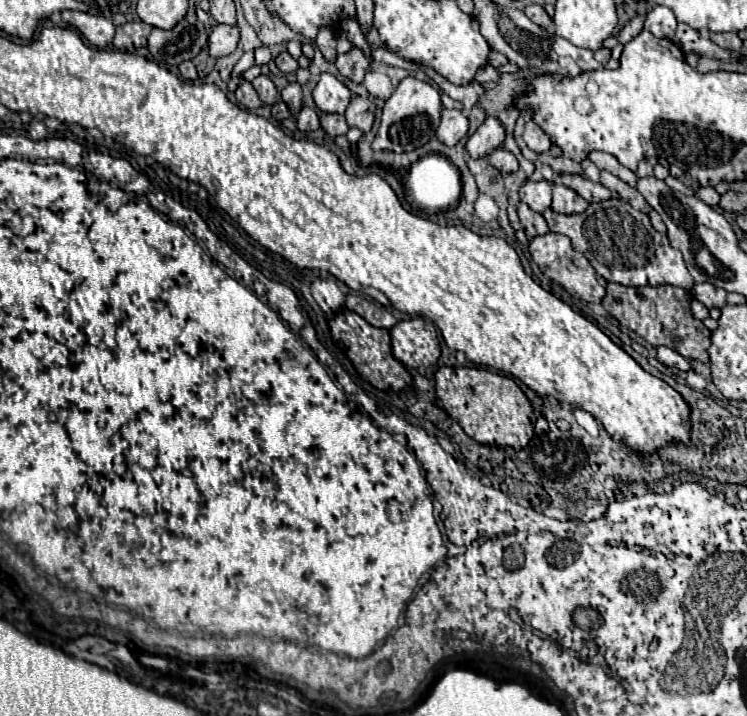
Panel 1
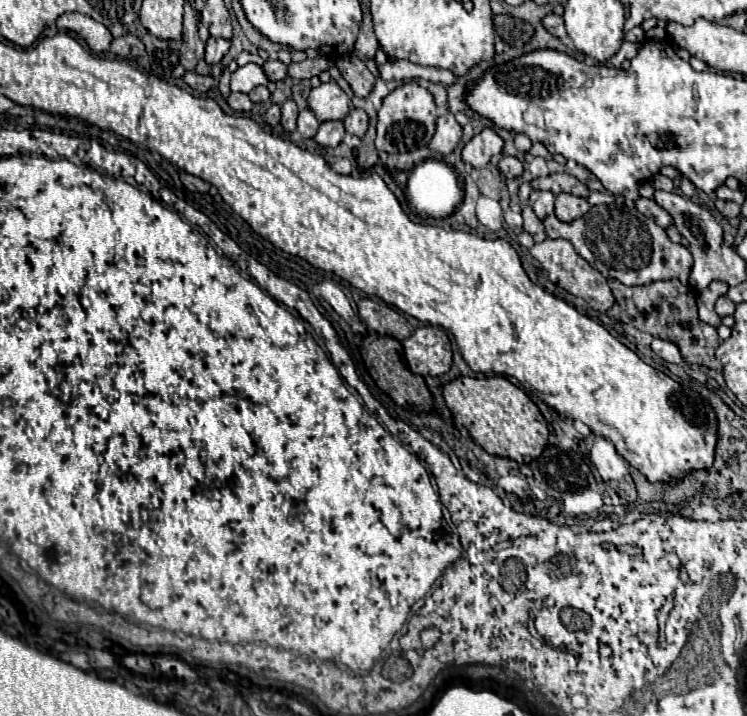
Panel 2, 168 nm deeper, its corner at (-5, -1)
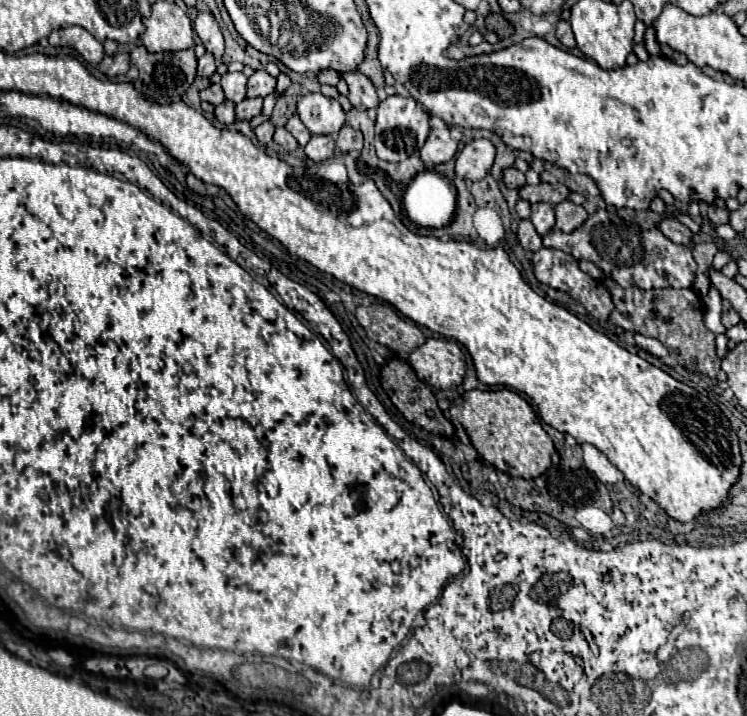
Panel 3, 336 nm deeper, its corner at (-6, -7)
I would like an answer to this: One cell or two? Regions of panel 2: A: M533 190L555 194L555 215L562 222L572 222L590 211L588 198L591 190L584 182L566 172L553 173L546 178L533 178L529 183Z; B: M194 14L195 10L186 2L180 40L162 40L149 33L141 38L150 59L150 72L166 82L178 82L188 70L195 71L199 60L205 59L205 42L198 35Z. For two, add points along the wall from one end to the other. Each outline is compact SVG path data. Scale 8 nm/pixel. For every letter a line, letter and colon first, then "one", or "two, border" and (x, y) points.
A: two, border (555, 194), (563, 191), (585, 198)
B: one

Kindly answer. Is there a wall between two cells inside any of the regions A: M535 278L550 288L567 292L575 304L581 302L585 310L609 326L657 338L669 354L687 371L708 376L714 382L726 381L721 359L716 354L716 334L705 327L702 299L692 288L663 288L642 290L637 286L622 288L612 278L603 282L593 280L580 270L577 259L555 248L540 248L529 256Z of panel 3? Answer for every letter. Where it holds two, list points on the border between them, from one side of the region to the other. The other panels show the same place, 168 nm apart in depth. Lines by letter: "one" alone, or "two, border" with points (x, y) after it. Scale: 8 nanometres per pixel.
A: two, border (602, 282), (612, 301), (612, 309), (608, 313), (607, 322)

